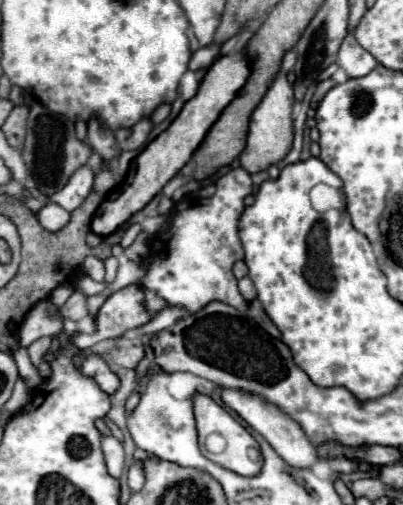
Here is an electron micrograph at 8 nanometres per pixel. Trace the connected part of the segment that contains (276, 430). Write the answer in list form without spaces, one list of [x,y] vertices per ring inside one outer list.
[[[220,388],[220,396],[222,402],[226,406],[230,406],[248,426],[252,426],[258,434],[262,434],[270,446],[290,464],[290,466],[300,466],[300,468],[308,468],[312,466],[318,456],[314,454],[314,444],[308,440],[308,436],[304,434],[304,430],[300,428],[300,424],[296,420],[292,420],[286,412],[282,412],[276,404],[268,402],[264,396],[260,394],[250,394],[246,390],[238,390],[238,388]]]

